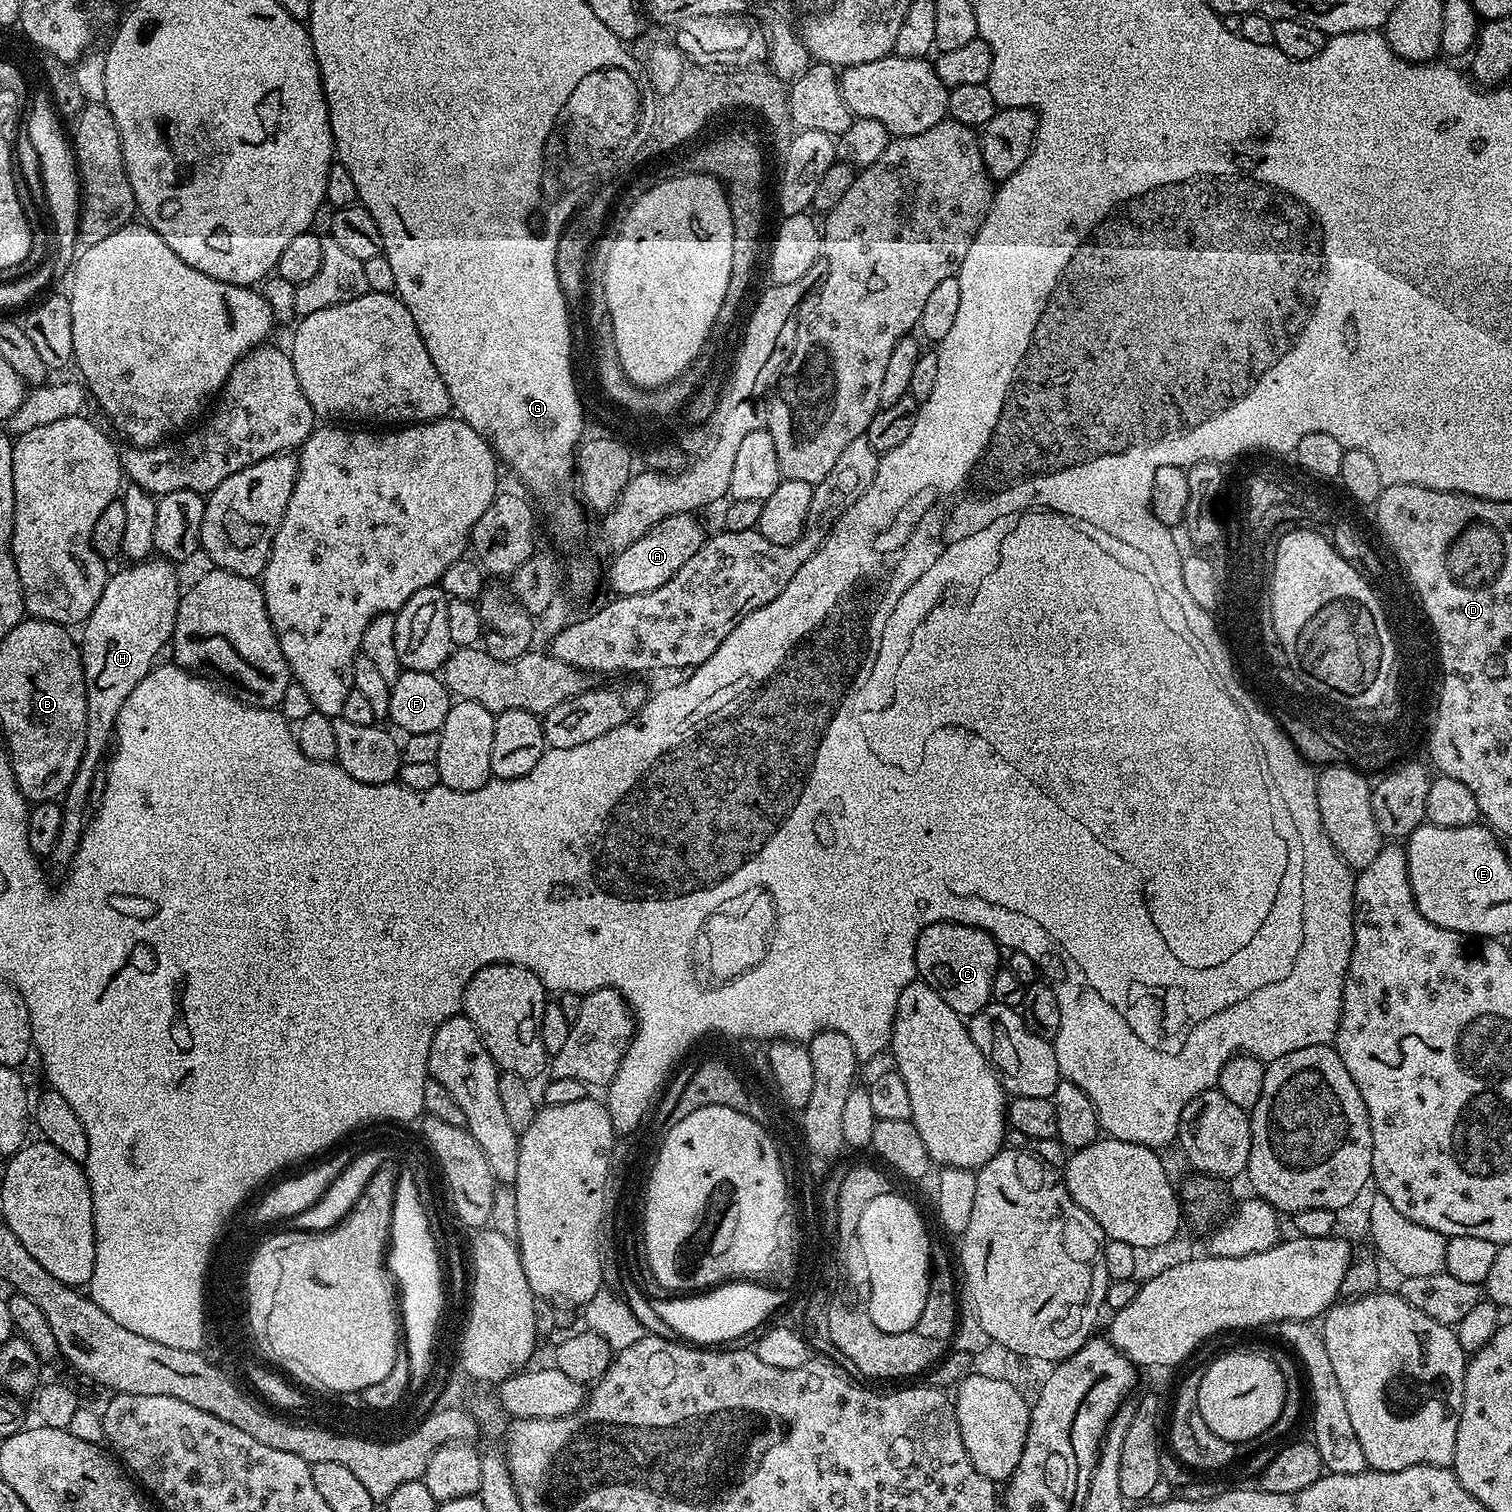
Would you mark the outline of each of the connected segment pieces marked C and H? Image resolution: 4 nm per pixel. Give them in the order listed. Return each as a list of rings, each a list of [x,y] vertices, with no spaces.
[[[931,924],[921,928],[914,947],[919,979],[938,990],[950,1010],[970,1018],[990,1003],[994,974],[1002,967],[1002,949],[989,932],[965,924]]]
[[[149,558],[146,560],[137,560],[135,562],[129,563],[128,568],[120,568],[111,573],[106,582],[106,586],[102,590],[102,598],[98,598],[98,606],[94,606],[94,610],[89,614],[88,619],[84,621],[82,625],[82,631],[84,633],[78,636],[78,647],[80,650],[80,661],[84,667],[84,681],[86,682],[86,746],[84,747],[84,753],[82,754],[82,762],[78,762],[78,770],[74,774],[74,782],[70,782],[70,786],[66,789],[62,797],[62,807],[64,809],[64,814],[62,818],[62,830],[58,834],[58,842],[54,842],[54,850],[52,851],[50,857],[50,863],[56,868],[64,868],[63,870],[71,869],[72,861],[76,858],[76,851],[80,845],[80,840],[84,836],[84,830],[86,827],[86,816],[84,820],[84,807],[88,804],[88,796],[93,795],[92,783],[94,778],[101,775],[102,764],[100,768],[100,762],[105,761],[106,755],[109,753],[110,745],[114,740],[114,733],[116,731],[116,720],[120,717],[120,711],[122,706],[126,702],[126,698],[130,698],[130,694],[134,690],[134,686],[138,686],[138,682],[142,682],[142,678],[146,678],[146,674],[152,671],[154,665],[157,663],[160,651],[167,649],[169,647],[172,631],[174,630],[174,622],[176,621],[176,615],[178,614],[178,606],[180,605],[180,598],[182,595],[182,584],[180,588],[180,580],[176,577],[176,572],[171,563],[163,558]]]

